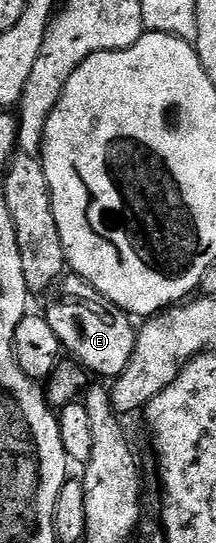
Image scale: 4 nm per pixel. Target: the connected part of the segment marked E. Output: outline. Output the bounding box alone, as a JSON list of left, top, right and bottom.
[45,275,137,379]

